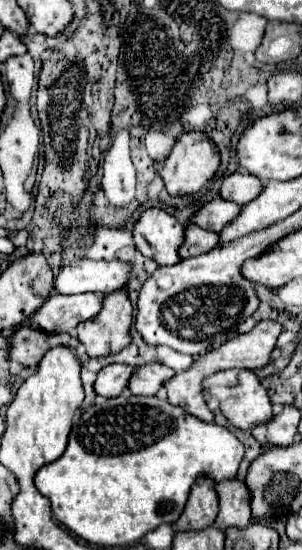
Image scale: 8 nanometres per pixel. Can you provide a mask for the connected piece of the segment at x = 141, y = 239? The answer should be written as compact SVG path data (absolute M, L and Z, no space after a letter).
M147 208L143 212L143 216L139 218L139 222L133 228L133 240L135 246L139 248L139 252L151 260L155 260L159 266L171 266L177 264L181 260L179 256L179 248L185 242L185 228L165 210L161 208Z

